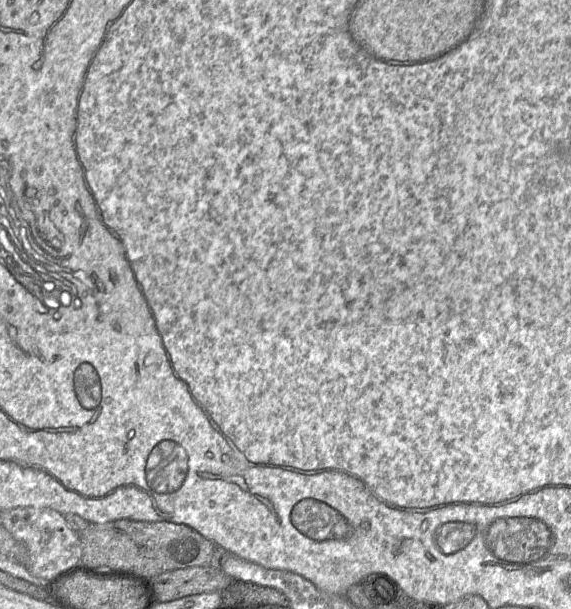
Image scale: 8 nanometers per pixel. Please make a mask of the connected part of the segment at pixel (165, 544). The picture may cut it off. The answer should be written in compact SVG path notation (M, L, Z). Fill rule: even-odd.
M119 519L106 523L89 523L85 530L77 533L82 546L81 563L90 566L125 570L141 575L144 578L155 578L162 573L177 569L208 566L215 548L214 543L191 527L165 521L145 522Z

